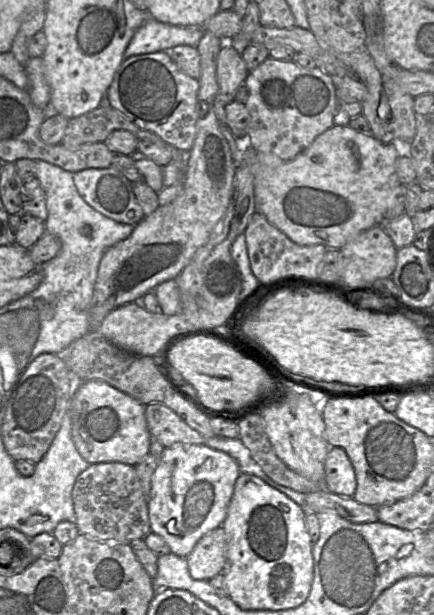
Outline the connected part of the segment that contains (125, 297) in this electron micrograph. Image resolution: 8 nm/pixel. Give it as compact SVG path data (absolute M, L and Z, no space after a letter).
M205 31L197 46L200 55L201 75L197 94L196 137L189 152L181 193L170 203L158 206L154 212L139 222L132 234L110 247L103 255L97 273L94 293L88 308L91 331L98 331L106 316L114 309L140 299L167 280L176 279L190 263L200 247L208 242L215 225L225 215L233 195L233 180L237 168L230 145L221 130L221 123L214 112L214 99L218 93L216 76L217 58L225 41L210 31Z

